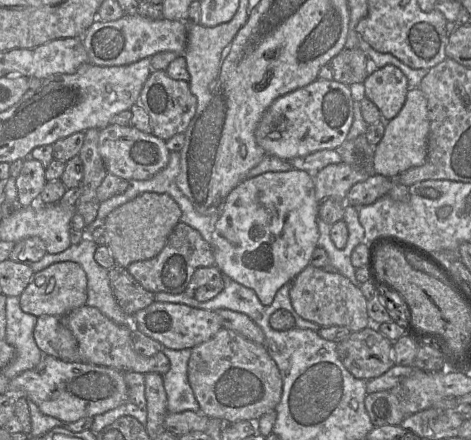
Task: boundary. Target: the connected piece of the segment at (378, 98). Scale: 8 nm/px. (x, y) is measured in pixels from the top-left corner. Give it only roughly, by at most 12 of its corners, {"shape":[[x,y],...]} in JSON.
{"shape":[[394,65],[372,68],[362,95],[393,119],[402,109],[408,79]]}

